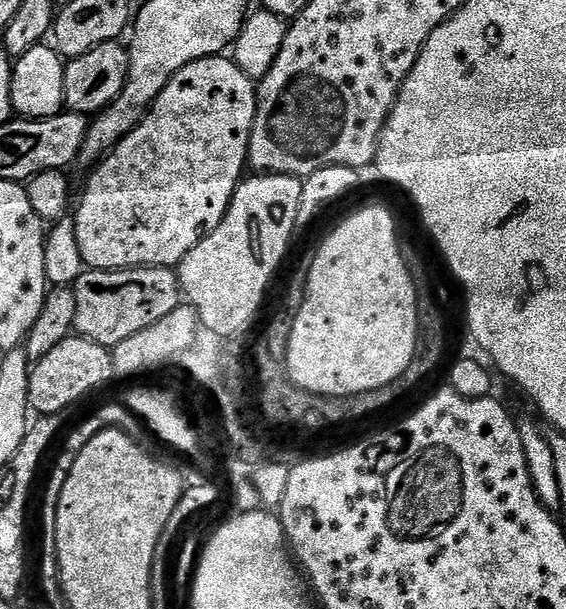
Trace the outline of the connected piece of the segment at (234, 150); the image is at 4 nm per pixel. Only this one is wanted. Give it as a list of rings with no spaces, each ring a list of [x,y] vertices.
[[[213,55],[207,59],[192,61],[188,65],[184,65],[184,69],[180,69],[180,73],[176,73],[168,81],[168,85],[164,85],[160,97],[156,97],[156,101],[147,110],[146,116],[140,121],[140,125],[136,125],[136,129],[132,129],[132,133],[124,136],[111,149],[109,155],[105,156],[91,170],[95,171],[91,173],[90,180],[87,181],[86,188],[82,191],[82,200],[78,203],[78,212],[73,212],[72,215],[76,241],[80,245],[83,264],[96,271],[125,271],[132,267],[177,268],[190,250],[208,233],[212,233],[216,229],[216,225],[220,225],[220,221],[226,216],[228,205],[234,194],[239,190],[238,182],[242,179],[242,170],[247,170],[248,167],[250,134],[252,133],[257,108],[258,93],[255,80],[248,78],[238,68],[238,64],[234,62],[233,58]]]

